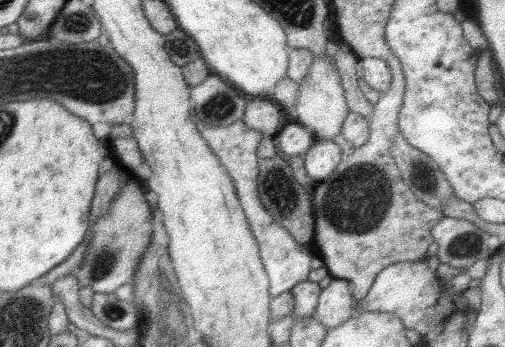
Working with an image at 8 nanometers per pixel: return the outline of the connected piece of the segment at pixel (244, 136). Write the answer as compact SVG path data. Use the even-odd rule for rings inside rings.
M191 108L191 118L195 120L197 130L203 136L203 140L207 142L211 154L223 164L223 168L227 168L227 172L229 172L229 176L233 180L233 186L235 186L235 192L239 196L245 218L249 222L251 234L257 240L263 268L265 268L265 272L269 276L269 294L271 294L271 298L289 292L299 282L305 282L307 274L311 270L309 262L313 258L309 248L297 244L295 238L273 220L273 216L265 210L265 206L261 204L261 198L259 198L257 178L259 178L259 162L261 160L257 158L257 148L259 148L259 142L263 140L263 134L247 128L243 120L237 120L231 126L205 126L203 122L199 122L193 108Z

